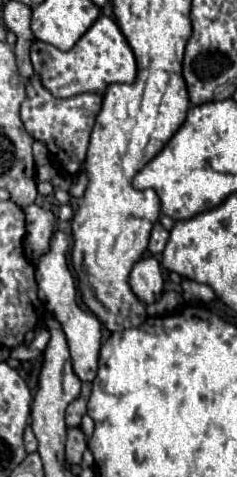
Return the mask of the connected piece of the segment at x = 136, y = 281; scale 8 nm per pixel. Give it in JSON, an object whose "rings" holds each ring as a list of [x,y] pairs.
{"rings":[[[142,258],[130,272],[130,288],[144,302],[154,304],[162,296],[162,272],[156,258]]]}

